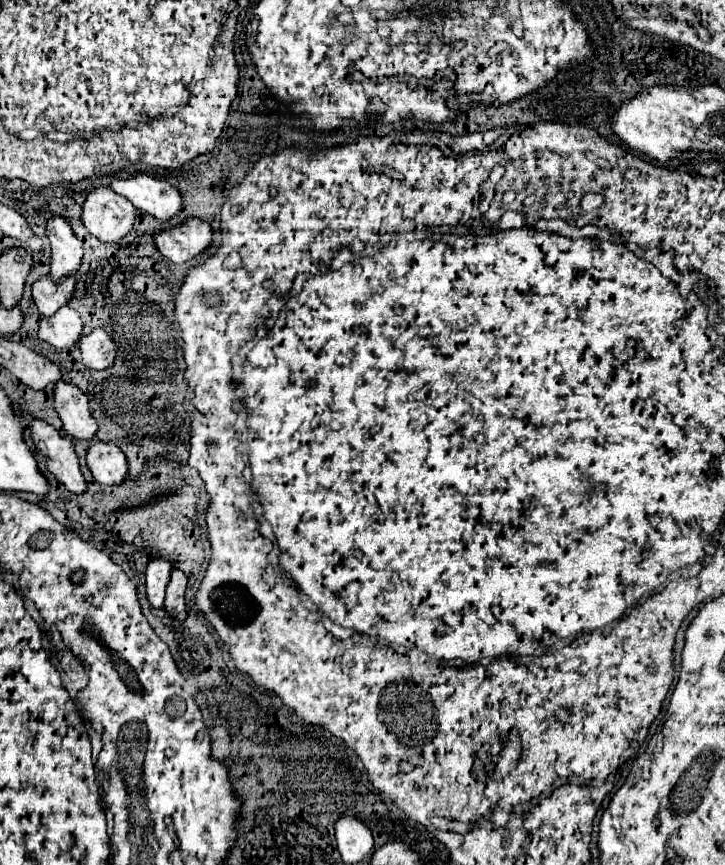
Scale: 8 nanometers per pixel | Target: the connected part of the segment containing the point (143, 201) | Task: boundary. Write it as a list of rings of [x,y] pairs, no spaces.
[[[150,175],[114,179],[110,187],[118,191],[118,195],[130,199],[136,209],[156,217],[158,221],[170,221],[182,209],[182,197],[178,189],[168,181],[160,181]]]

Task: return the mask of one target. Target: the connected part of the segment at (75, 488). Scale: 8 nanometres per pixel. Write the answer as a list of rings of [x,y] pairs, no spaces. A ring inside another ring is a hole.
[[[32,421],[32,441],[36,445],[36,453],[46,459],[48,469],[70,493],[80,495],[86,491],[86,481],[70,439],[62,437],[46,421]]]

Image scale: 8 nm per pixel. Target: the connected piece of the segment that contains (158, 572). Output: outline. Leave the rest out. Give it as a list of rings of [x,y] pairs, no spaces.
[[[154,559],[148,563],[146,595],[148,595],[150,605],[156,609],[164,607],[164,595],[166,595],[168,583],[170,583],[170,571],[172,571],[172,563],[168,563],[166,559]]]

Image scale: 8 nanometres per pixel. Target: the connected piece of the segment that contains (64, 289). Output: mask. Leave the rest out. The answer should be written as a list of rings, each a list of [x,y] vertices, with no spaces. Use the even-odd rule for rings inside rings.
[[[42,277],[32,285],[32,297],[42,317],[54,315],[60,307],[68,305],[76,291],[76,277],[64,279],[62,283],[54,283],[50,277]]]

